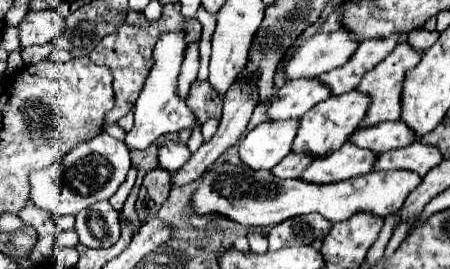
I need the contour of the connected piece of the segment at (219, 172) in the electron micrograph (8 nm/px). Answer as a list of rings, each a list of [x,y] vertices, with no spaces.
[[[218,164],[206,172],[202,184],[192,196],[192,206],[198,214],[216,212],[244,226],[276,226],[286,218],[318,212],[330,222],[346,222],[358,212],[388,216],[396,212],[404,198],[422,182],[422,178],[408,170],[374,170],[364,176],[354,176],[332,184],[312,184],[300,178],[280,180],[268,170],[252,170],[248,166]]]

